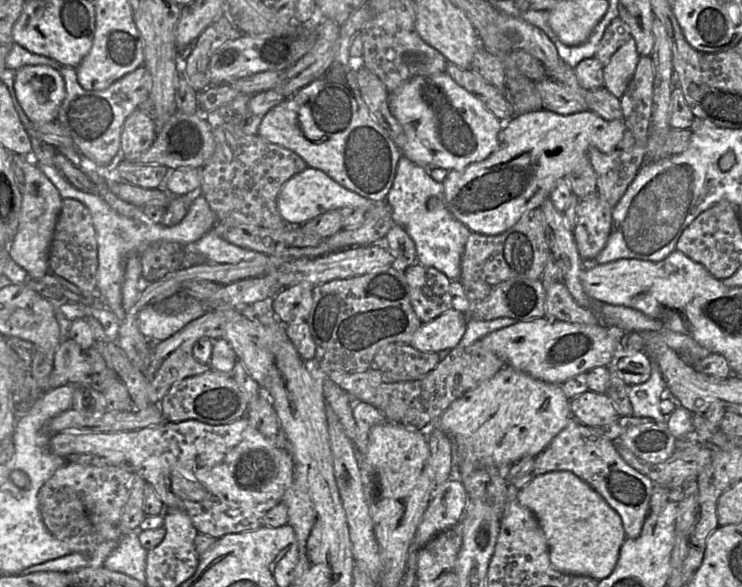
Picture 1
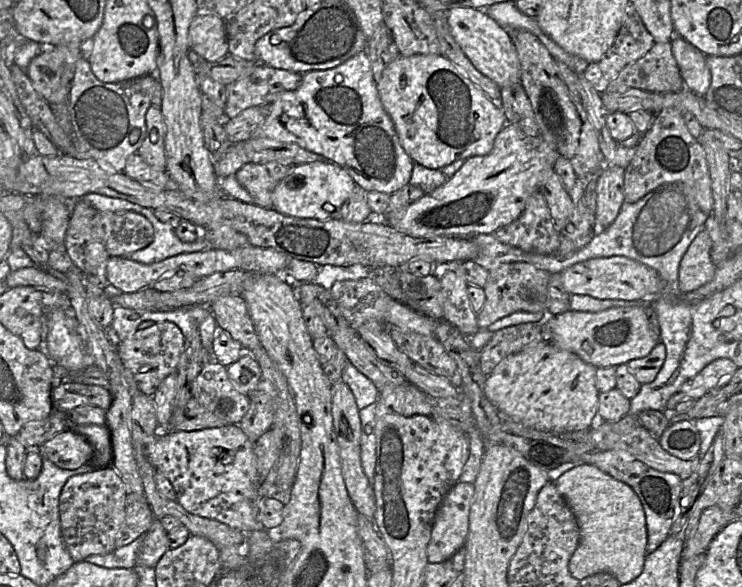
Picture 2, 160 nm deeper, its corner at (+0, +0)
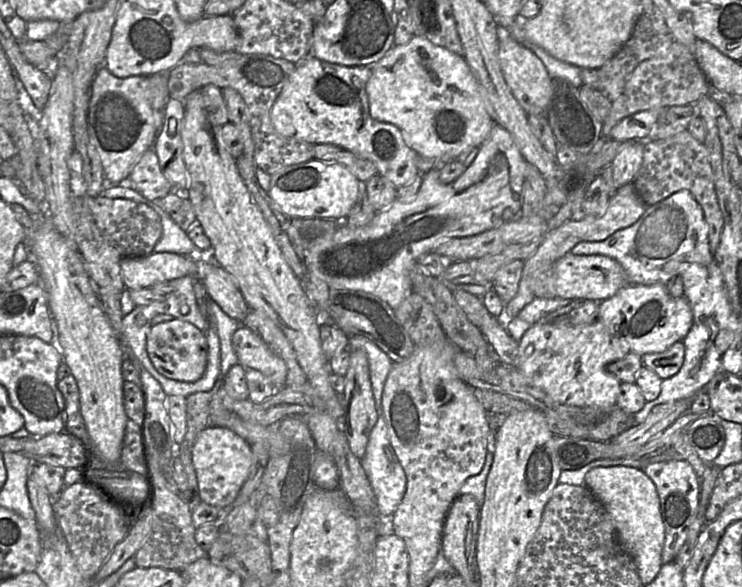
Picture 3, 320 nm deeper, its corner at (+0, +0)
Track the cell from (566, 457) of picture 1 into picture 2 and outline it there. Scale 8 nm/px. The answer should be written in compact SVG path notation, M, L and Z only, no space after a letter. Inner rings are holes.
M622 450L597 451L584 454L580 459L584 465L593 465L609 474L613 478L629 485L639 497L645 512L647 527L647 553L655 551L670 535L672 525L680 513L680 499L683 480L672 473L660 472L641 461L636 460L631 454Z

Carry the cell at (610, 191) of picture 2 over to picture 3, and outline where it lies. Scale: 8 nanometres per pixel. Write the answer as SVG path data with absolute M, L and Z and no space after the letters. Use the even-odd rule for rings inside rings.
M645 141L627 143L629 144L622 148L609 166L613 182L618 189L633 182L643 162Z

